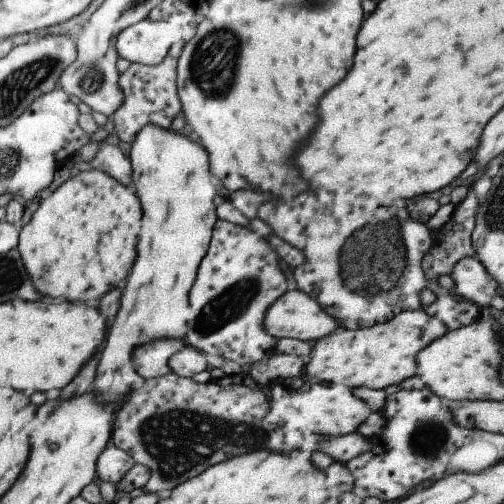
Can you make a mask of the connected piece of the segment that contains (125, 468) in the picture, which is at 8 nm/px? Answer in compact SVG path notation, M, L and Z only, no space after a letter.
M109 446L100 454L96 471L101 481L116 485L134 466L134 460L118 446Z

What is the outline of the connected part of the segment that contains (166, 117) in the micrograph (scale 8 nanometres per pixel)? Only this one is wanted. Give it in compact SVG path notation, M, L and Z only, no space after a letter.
M170 56L166 58L159 66L145 66L139 63L132 63L124 72L119 74L119 90L123 95L123 103L114 112L115 138L127 143L134 142L137 133L149 123L156 124L164 129L170 129L178 114L182 111L181 101L177 92L176 80L176 58Z

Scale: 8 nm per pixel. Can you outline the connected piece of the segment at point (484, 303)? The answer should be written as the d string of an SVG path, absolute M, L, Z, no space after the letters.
M467 257L460 260L453 267L450 276L454 280L454 294L460 296L460 298L463 297L468 302L472 302L478 308L490 306L496 295L502 295L501 292L498 292L497 283L488 275L488 272L476 257Z

